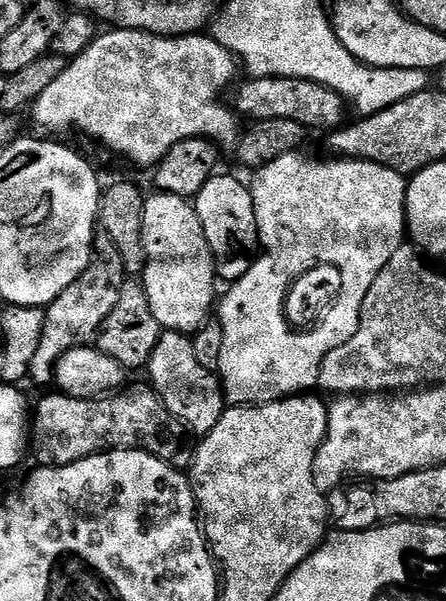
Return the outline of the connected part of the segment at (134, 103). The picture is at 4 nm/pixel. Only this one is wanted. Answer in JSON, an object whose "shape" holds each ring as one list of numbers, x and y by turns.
{"shape":[[119,27,106,31,110,32,95,35,93,42,67,63,64,74,60,74,60,78,56,78,56,82,34,101,32,113,40,127,51,128,54,132,79,128,84,135,107,144,112,151,127,156,134,164,143,164,147,170,157,166,168,150,181,140,203,139,215,146,237,145,240,117,229,103,221,104,222,95,226,87,228,92,235,83,234,75,239,68,233,53,210,34,155,36,137,28]]}

